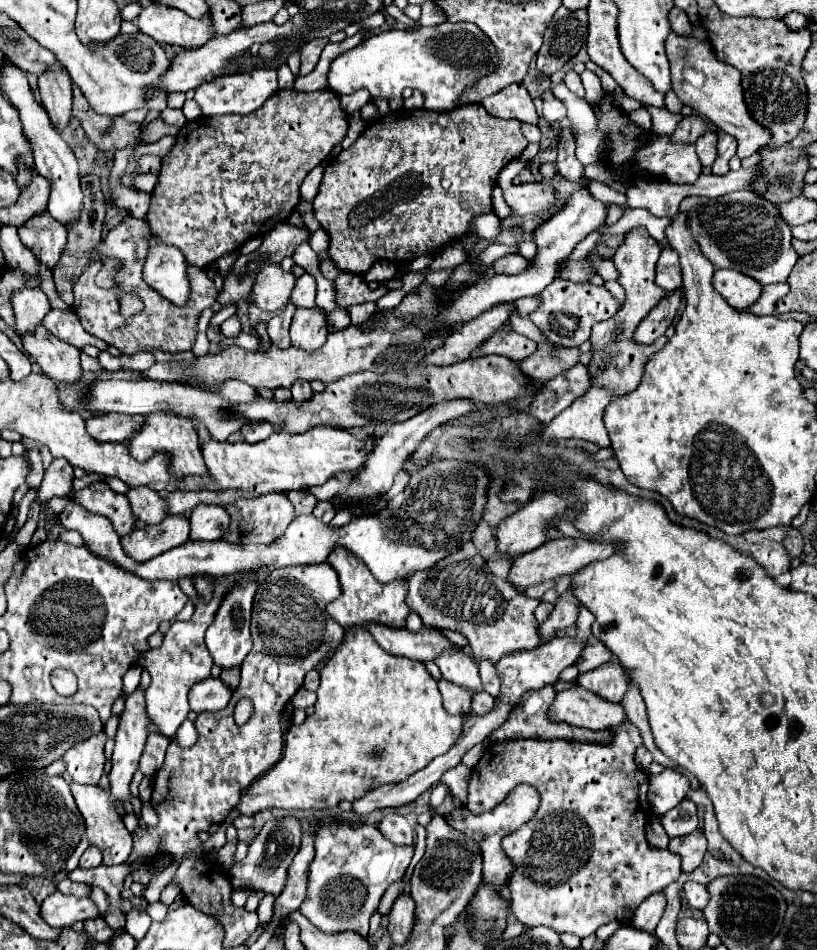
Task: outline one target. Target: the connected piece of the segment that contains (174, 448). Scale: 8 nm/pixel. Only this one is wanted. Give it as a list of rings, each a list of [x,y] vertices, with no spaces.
[[[171,412],[147,414],[143,428],[139,428],[139,432],[135,432],[135,436],[131,436],[129,442],[131,442],[129,452],[135,460],[143,462],[149,456],[153,456],[153,450],[167,450],[173,456],[171,470],[173,470],[175,476],[207,474],[207,468],[205,468],[203,458],[201,458],[201,448],[199,448],[199,442],[197,442],[195,424],[191,424],[191,420],[187,420],[185,416],[171,416]]]

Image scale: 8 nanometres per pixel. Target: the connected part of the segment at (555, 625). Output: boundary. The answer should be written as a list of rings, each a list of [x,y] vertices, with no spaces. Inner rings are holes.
[[[567,590],[557,602],[555,602],[555,610],[551,612],[551,616],[539,624],[539,636],[543,642],[549,642],[551,636],[555,636],[557,630],[565,630],[569,626],[573,626],[577,620],[577,598],[573,596],[571,590]]]

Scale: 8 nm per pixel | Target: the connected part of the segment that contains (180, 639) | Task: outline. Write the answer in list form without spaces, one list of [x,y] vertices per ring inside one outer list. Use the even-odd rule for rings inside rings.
[[[253,570],[253,572],[243,572],[239,576],[231,576],[225,582],[217,582],[211,600],[205,600],[203,596],[197,596],[197,606],[195,614],[189,622],[173,622],[169,632],[165,634],[165,640],[159,648],[151,648],[147,656],[141,656],[141,666],[149,670],[151,674],[151,686],[145,692],[147,698],[147,712],[153,720],[153,724],[159,728],[161,734],[173,738],[177,728],[185,722],[189,714],[189,702],[187,694],[193,688],[193,684],[205,680],[211,676],[211,666],[214,665],[211,654],[205,646],[205,630],[215,618],[215,612],[219,610],[225,594],[237,584],[237,586],[247,586],[251,582],[259,582],[263,576],[263,570]]]

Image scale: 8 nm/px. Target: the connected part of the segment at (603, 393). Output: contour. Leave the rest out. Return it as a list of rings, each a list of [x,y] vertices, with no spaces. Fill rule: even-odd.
[[[593,386],[547,424],[547,428],[543,430],[543,440],[549,442],[561,438],[581,438],[607,448],[611,442],[603,424],[603,412],[613,400],[615,392],[611,392],[609,388]]]

